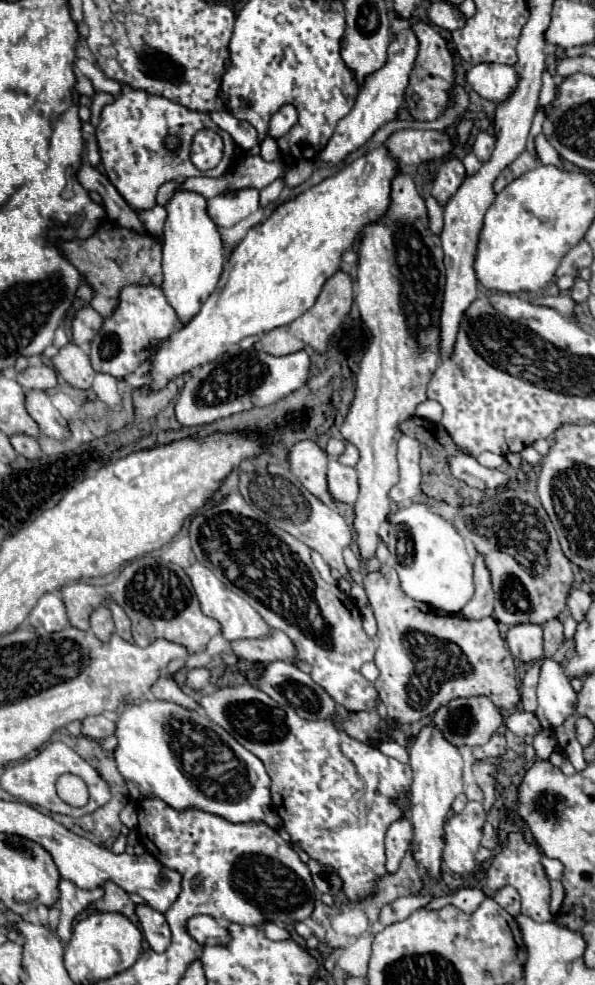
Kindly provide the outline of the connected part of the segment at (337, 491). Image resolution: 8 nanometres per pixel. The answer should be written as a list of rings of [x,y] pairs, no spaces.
[[[337,462],[331,464],[329,476],[327,476],[327,486],[329,486],[329,494],[333,496],[335,502],[345,502],[345,504],[353,504],[357,500],[357,474],[353,468],[347,466],[339,466]]]

